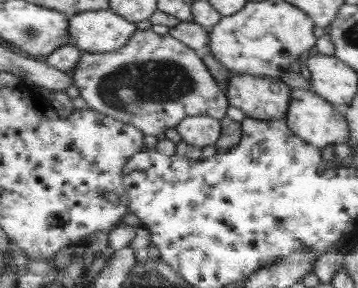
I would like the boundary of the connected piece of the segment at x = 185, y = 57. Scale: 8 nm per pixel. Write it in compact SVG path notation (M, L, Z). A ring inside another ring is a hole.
M151 29L137 30L131 42L121 49L85 51L72 74L90 108L131 123L147 136L165 133L192 116L223 120L230 105L229 97L221 92L194 48L168 33L161 37Z

